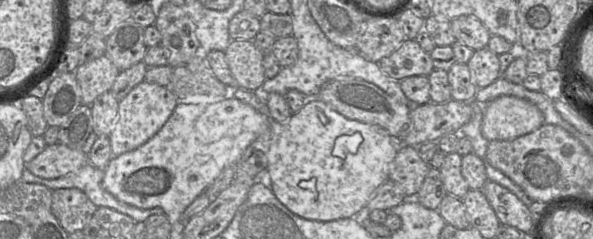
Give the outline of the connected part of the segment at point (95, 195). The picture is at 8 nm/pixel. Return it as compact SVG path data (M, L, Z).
M90 162L70 174L56 179L44 179L31 173L27 168L22 172L21 181L42 184L51 190L78 188L83 191L97 207L108 207L128 215L135 222L145 222L152 215L163 215L162 208L140 209L119 201L102 187L104 169Z

